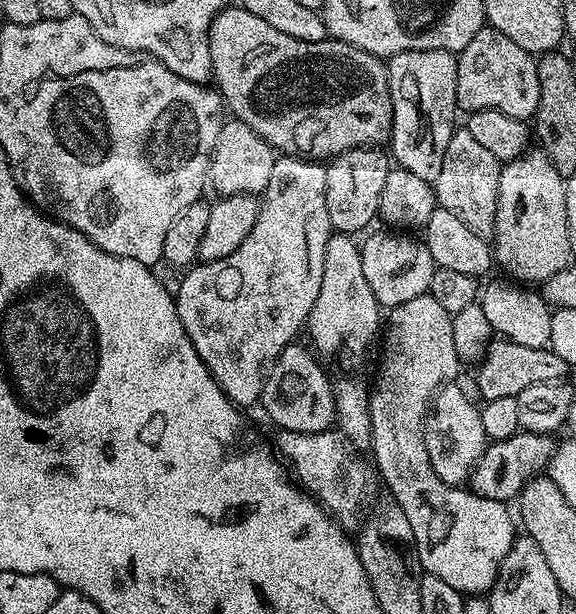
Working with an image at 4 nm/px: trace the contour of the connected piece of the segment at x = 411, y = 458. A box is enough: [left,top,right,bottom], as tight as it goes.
[369,294,516,594]

